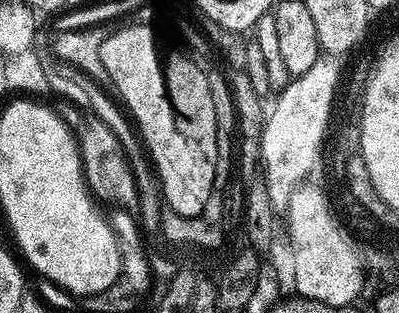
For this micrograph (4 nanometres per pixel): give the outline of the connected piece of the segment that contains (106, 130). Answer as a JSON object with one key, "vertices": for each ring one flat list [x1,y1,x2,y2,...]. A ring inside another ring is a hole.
{"vertices":[[76,104,61,105,58,112,65,127,76,140,76,149,80,152,80,166,84,169,84,184,87,185,89,193,101,206,109,205,109,210,139,214,138,187,122,143,118,143,118,136,114,135,114,131,110,131,110,127,106,127,106,123,102,123,102,119,98,119,98,115,85,111]]}

